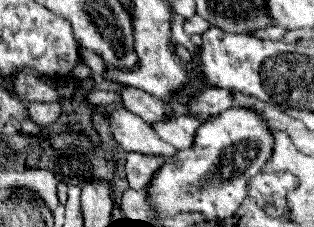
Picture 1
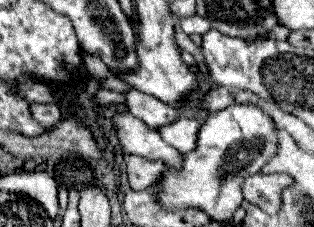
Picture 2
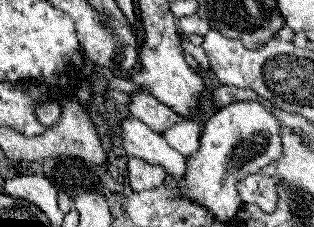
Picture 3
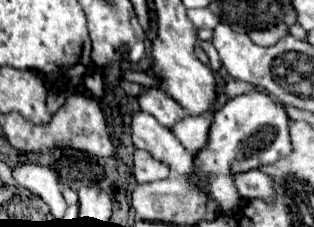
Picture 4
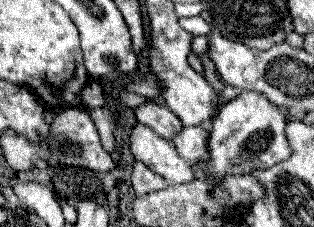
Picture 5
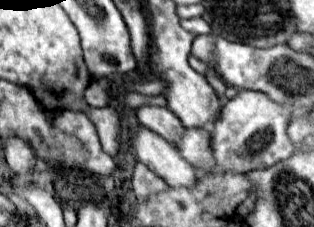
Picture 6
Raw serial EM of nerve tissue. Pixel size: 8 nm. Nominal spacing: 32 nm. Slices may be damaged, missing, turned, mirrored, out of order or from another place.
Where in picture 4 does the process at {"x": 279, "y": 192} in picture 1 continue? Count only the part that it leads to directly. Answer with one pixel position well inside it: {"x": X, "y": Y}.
{"x": 254, "y": 185}

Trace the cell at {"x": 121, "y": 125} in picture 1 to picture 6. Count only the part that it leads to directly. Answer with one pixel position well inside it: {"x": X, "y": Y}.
{"x": 154, "y": 151}

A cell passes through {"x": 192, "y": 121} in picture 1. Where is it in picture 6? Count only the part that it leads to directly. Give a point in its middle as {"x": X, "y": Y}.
{"x": 198, "y": 147}

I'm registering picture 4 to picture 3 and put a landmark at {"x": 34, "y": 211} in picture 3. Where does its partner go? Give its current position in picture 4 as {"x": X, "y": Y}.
{"x": 36, "y": 198}

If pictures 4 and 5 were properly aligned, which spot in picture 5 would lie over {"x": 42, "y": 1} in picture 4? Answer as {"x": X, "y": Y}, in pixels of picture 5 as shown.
{"x": 32, "y": 14}

